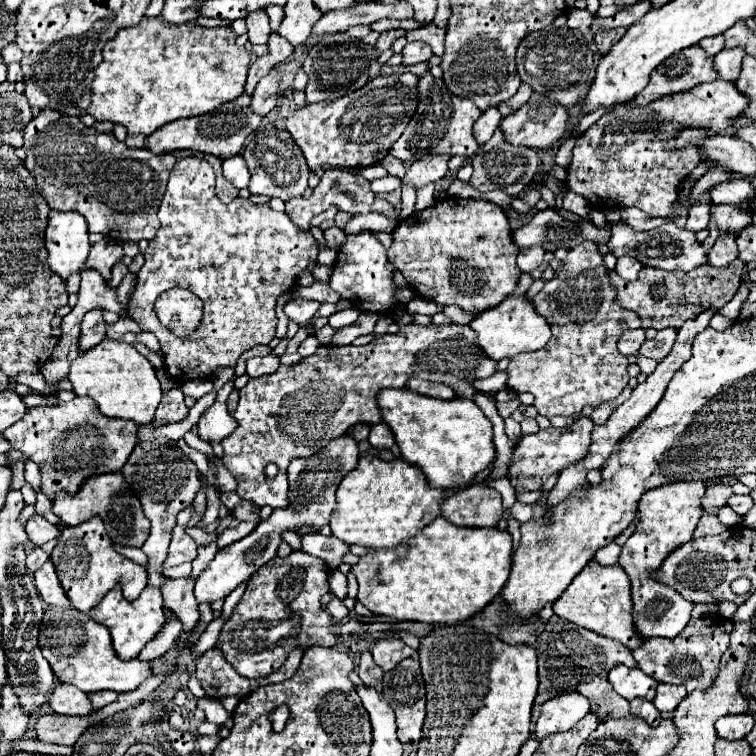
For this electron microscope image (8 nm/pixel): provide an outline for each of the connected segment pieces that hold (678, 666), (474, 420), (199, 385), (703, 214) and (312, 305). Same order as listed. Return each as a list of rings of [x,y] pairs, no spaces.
[[[714,614],[698,620],[690,620],[686,628],[676,638],[652,638],[646,640],[646,644],[632,652],[638,668],[652,676],[656,682],[668,682],[668,684],[682,684],[688,692],[694,690],[708,690],[712,682],[716,680],[716,674],[720,670],[722,654],[728,648],[728,636],[732,632],[732,620]]]
[[[382,390],[378,396],[382,420],[392,428],[402,458],[420,466],[432,488],[468,486],[496,458],[492,422],[472,400],[436,400],[402,390]]]
[[[197,378],[190,380],[181,386],[185,397],[199,399],[213,389],[213,383],[210,379]]]
[[[698,202],[690,208],[688,220],[686,220],[686,228],[692,232],[704,230],[708,226],[708,204],[706,202]]]
[[[290,300],[286,306],[284,306],[284,314],[294,320],[296,324],[304,326],[312,316],[314,312],[318,310],[320,302],[314,302],[314,300]]]

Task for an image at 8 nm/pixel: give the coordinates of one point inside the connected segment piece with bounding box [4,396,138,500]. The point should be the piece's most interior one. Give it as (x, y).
(69, 441)

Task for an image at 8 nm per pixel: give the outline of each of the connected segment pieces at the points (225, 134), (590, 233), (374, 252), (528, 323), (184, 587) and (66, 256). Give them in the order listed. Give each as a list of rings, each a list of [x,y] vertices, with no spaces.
[[[234,102],[222,104],[220,108],[204,114],[204,116],[194,116],[188,120],[176,120],[172,124],[162,126],[154,134],[146,138],[144,148],[152,150],[154,154],[164,154],[164,152],[174,152],[174,150],[192,150],[192,152],[204,152],[204,154],[214,154],[218,158],[228,158],[240,152],[244,146],[246,138],[260,128],[264,116],[256,114],[252,106],[238,108]]]
[[[546,208],[532,216],[528,224],[514,230],[514,242],[520,248],[542,246],[544,250],[558,250],[558,248],[574,248],[584,240],[592,240],[598,244],[606,244],[610,238],[608,230],[600,230],[588,218],[580,218],[580,222],[564,220],[556,210]]]
[[[358,232],[346,236],[346,244],[338,252],[334,272],[330,276],[330,286],[340,294],[340,298],[350,300],[352,306],[360,312],[378,312],[384,314],[390,310],[396,300],[392,296],[396,284],[392,282],[394,264],[386,258],[386,248],[380,244],[374,232]]]
[[[526,294],[508,296],[508,300],[504,300],[498,306],[478,314],[470,322],[470,328],[476,330],[480,348],[484,348],[484,352],[488,352],[488,356],[492,356],[496,360],[514,358],[516,354],[522,354],[522,352],[540,350],[550,340],[548,322],[542,320],[542,314],[536,314],[536,308],[534,308],[532,300]]]
[[[168,578],[166,584],[162,586],[164,604],[178,616],[178,620],[182,622],[182,630],[186,634],[190,634],[200,624],[200,612],[196,598],[192,594],[192,586],[194,586],[192,578],[178,578],[178,580]]]
[[[50,210],[46,228],[48,266],[62,278],[84,270],[90,252],[86,220],[78,212]]]

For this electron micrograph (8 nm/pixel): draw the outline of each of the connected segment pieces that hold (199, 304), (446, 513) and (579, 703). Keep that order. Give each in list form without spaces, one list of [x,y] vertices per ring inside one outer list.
[[[170,288],[156,300],[154,310],[170,332],[188,338],[202,322],[204,302],[190,290]]]
[[[478,482],[450,494],[442,502],[442,516],[456,526],[496,526],[502,518],[502,496],[486,482]]]
[[[578,692],[560,694],[556,698],[550,698],[548,702],[542,704],[542,712],[536,722],[534,734],[538,740],[542,740],[556,732],[568,732],[588,712],[590,712],[590,702]]]

